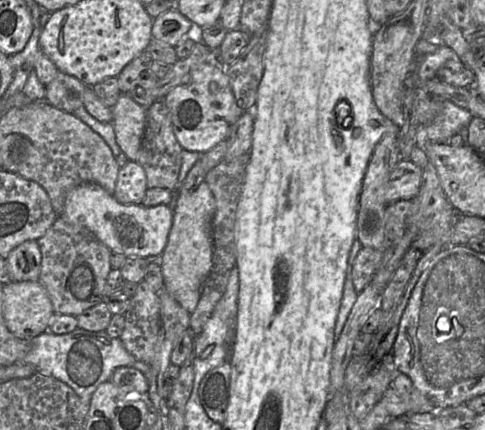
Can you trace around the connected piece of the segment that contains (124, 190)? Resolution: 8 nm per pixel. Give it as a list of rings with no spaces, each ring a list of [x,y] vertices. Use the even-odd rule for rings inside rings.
[[[129,160],[119,169],[113,195],[123,205],[139,205],[142,204],[147,189],[145,170],[138,162]]]

